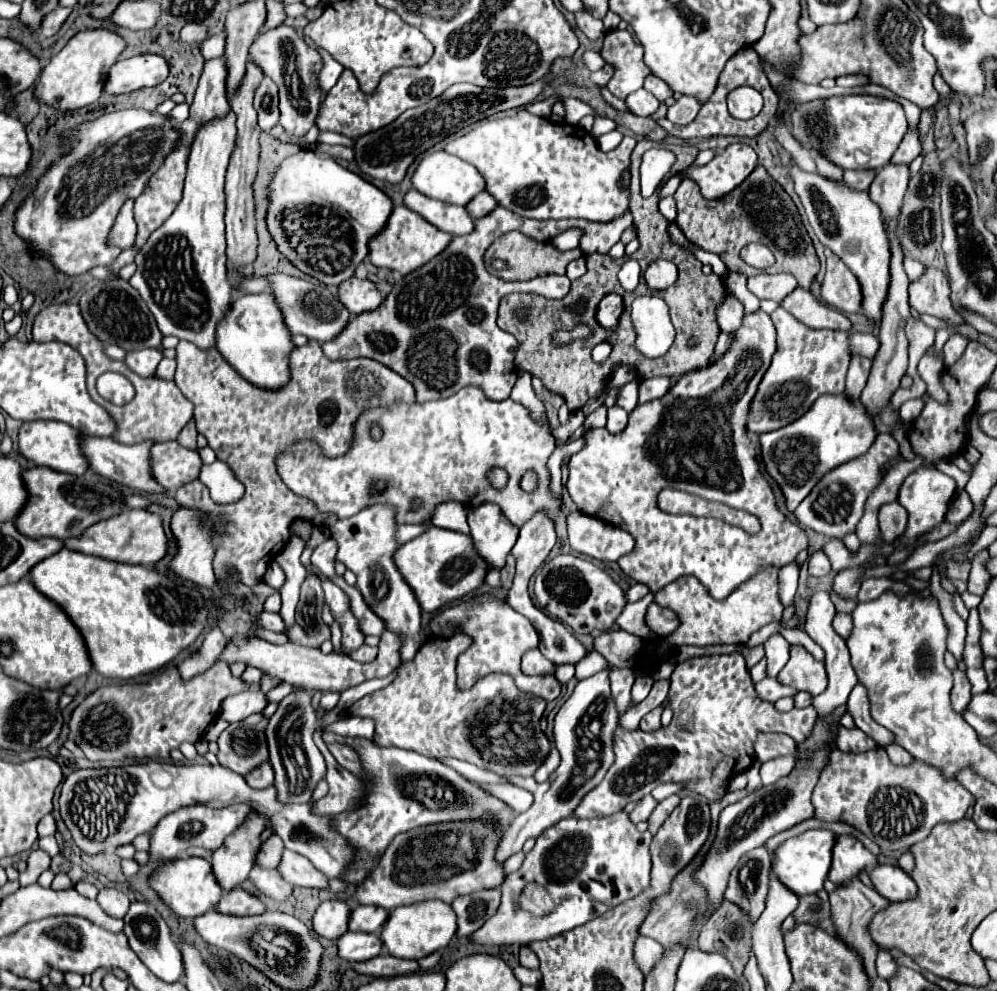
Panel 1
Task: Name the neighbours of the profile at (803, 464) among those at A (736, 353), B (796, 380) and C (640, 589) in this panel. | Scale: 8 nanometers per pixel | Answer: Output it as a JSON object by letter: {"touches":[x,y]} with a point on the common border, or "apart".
{"A":{"touches":[760,462]},"B":{"touches":[802,414]},"C":"apart"}

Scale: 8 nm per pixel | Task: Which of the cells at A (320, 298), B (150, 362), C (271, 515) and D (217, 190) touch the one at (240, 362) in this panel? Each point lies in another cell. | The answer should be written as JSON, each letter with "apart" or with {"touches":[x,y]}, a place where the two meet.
{"A":{"touches":[280,311]},"B":"apart","C":{"touches":[252,382]},"D":{"touches":[220,320]}}

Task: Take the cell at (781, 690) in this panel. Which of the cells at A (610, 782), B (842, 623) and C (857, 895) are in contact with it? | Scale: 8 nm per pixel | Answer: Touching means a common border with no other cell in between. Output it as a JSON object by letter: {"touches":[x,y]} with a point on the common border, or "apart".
{"A":{"touches":[760,696]},"B":"apart","C":"apart"}

